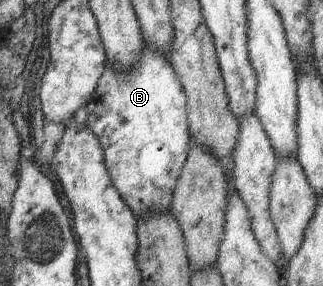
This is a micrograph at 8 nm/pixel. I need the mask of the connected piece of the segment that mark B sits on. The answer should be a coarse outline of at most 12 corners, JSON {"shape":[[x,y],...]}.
{"shape":[[144,44],[87,104],[134,216],[168,212],[189,150],[184,89]]}

